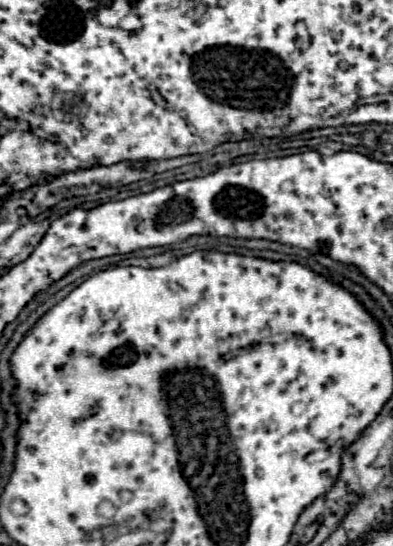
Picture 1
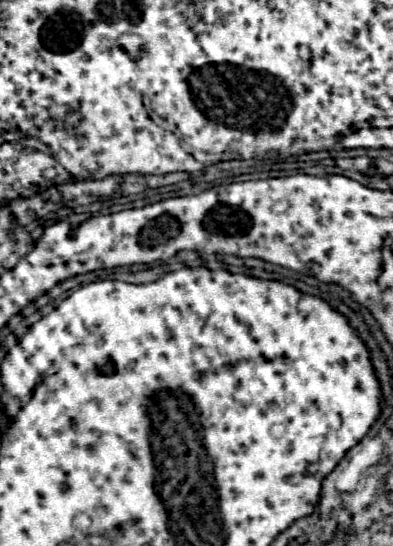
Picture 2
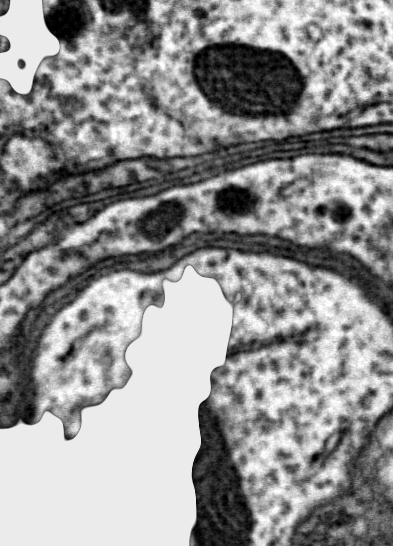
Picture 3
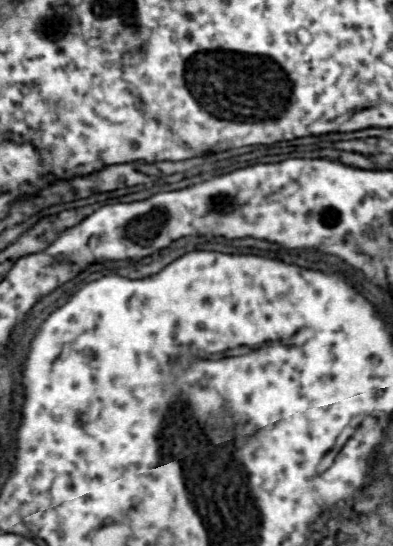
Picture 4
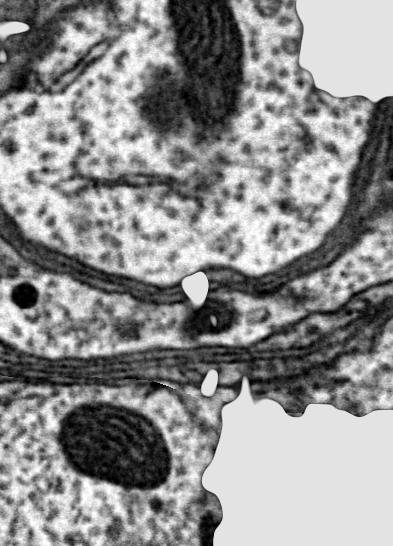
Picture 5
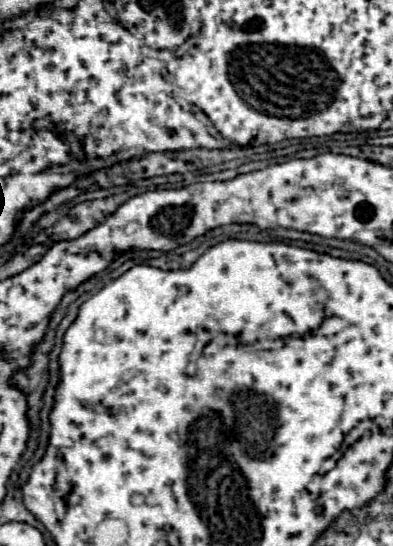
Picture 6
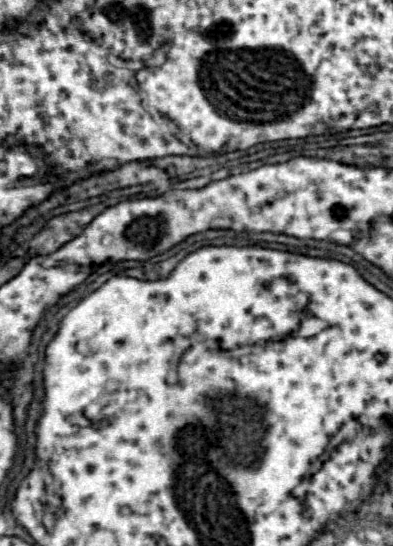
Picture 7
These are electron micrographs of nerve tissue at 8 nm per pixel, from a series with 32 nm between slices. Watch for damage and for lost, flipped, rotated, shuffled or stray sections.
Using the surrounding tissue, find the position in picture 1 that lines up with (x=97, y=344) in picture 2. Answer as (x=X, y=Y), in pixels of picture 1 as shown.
(x=113, y=331)

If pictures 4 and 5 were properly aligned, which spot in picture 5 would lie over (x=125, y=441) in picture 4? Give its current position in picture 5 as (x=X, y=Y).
(x=266, y=112)

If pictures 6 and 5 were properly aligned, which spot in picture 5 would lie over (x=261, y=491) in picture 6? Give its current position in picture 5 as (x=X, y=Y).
(x=167, y=34)

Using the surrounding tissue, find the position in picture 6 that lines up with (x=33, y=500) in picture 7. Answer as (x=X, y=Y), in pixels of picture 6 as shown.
(x=46, y=486)

